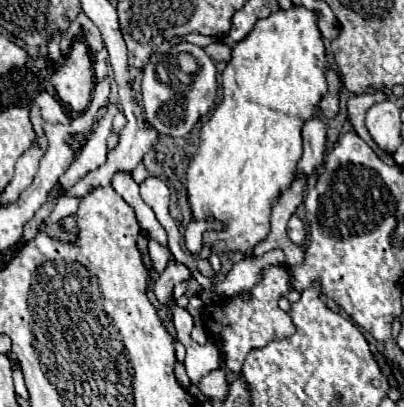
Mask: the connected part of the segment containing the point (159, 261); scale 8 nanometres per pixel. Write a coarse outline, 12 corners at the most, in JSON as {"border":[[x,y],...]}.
{"border":[[142,230],[148,240],[153,267],[161,274],[175,258],[166,247],[159,245]]}

